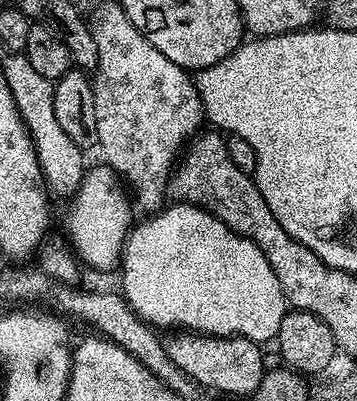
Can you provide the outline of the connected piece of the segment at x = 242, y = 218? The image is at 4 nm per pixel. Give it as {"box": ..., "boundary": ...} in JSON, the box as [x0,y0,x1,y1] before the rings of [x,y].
{"box":[168,130,341,316],"boundary":[[[213,130],[207,132],[198,135],[184,153],[170,177],[168,195],[174,201],[204,208],[206,212],[220,218],[236,236],[255,242],[255,246],[263,250],[267,262],[271,262],[277,284],[283,286],[285,299],[294,309],[316,316],[335,312],[333,308],[339,304],[341,274],[332,272],[331,266],[324,264],[307,246],[291,238],[287,230],[279,226],[275,214],[271,214],[271,206],[263,202],[263,194],[257,188],[256,179],[241,167],[234,153],[233,156],[229,153],[225,145],[226,137]]]}

